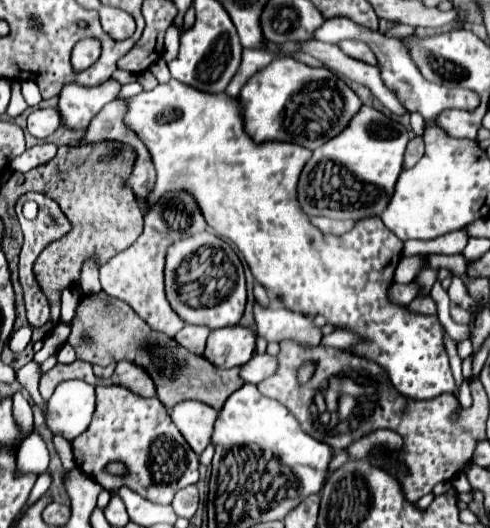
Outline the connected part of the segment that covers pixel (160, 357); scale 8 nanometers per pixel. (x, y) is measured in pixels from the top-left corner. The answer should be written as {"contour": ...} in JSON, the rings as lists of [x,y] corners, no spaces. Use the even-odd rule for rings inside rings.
{"contour":[[[105,291],[81,297],[71,321],[69,342],[77,353],[77,359],[89,361],[93,365],[107,367],[113,361],[117,363],[125,359],[143,367],[155,383],[157,399],[167,409],[171,409],[179,401],[195,399],[219,411],[219,407],[223,407],[227,397],[243,385],[239,377],[239,367],[217,369],[205,357],[193,355],[185,347],[179,347],[175,339],[149,329],[147,323],[139,319],[139,315],[135,315],[135,311],[127,303],[109,297]],[[85,337],[91,337],[93,343],[87,343]]]}

